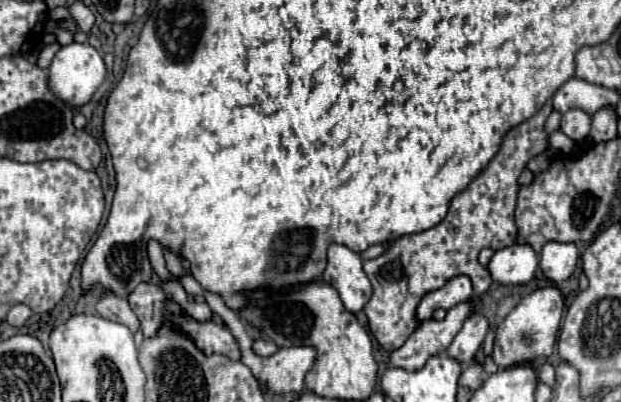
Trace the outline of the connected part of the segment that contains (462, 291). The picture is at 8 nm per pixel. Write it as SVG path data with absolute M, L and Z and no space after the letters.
M456 275L452 277L444 287L436 289L436 291L430 291L422 301L420 301L420 307L418 307L418 319L420 321L426 321L432 317L432 311L442 307L442 309L452 309L456 307L458 303L464 303L464 301L470 301L474 295L474 289L472 289L472 281L468 275Z

